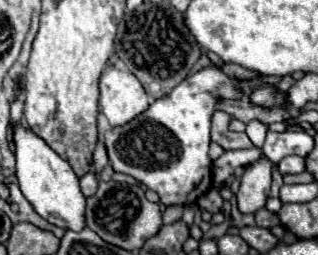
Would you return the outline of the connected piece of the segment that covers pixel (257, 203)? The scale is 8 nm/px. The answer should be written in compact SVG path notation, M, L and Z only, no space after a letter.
M266 157L246 167L240 179L240 191L236 193L240 213L252 215L258 209L266 207L268 193L270 193L270 181L272 181L270 173L272 173L272 163Z

